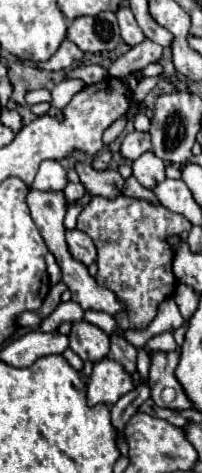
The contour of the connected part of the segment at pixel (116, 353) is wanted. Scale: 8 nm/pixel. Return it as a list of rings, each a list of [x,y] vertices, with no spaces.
[[[112,338],[108,358],[120,362],[130,374],[136,372],[136,348],[128,344],[124,338]]]

